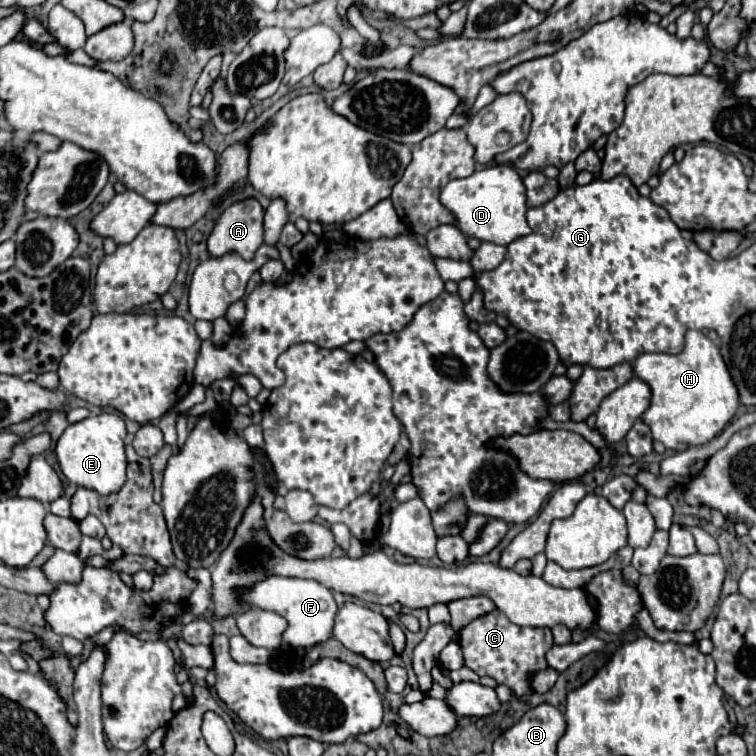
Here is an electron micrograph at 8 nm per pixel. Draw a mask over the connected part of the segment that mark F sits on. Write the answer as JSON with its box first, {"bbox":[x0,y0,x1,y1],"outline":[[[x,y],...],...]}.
{"bbox":[242,576,338,648],"outline":[[[268,576],[266,580],[254,584],[250,590],[242,592],[242,602],[248,606],[258,606],[262,610],[272,610],[284,616],[288,620],[284,642],[290,644],[292,648],[310,648],[320,642],[326,642],[332,634],[334,616],[338,610],[332,598],[332,590],[318,584],[316,580],[280,578],[280,576]]]}

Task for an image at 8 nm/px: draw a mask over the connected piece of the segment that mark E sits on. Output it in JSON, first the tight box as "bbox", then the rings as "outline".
{"bbox":[56,414,126,494],"outline":[[[118,414],[88,416],[76,424],[70,424],[56,442],[56,456],[64,476],[76,486],[96,490],[98,494],[118,492],[126,482],[126,454],[124,454],[126,424]]]}

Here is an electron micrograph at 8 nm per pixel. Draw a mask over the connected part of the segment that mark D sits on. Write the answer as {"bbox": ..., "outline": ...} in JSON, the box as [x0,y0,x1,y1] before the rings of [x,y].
{"bbox":[440,164,530,246],"outline":[[[508,164],[488,166],[484,170],[476,170],[468,178],[452,180],[440,194],[442,204],[456,214],[458,228],[466,236],[474,236],[482,242],[494,242],[508,246],[516,238],[530,234],[530,226],[526,222],[526,190],[518,172]]]}

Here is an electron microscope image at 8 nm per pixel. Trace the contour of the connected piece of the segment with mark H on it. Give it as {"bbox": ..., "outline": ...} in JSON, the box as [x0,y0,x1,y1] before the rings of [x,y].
{"bbox":[632,330,740,450],"outline":[[[698,330],[686,332],[686,348],[678,356],[674,356],[674,354],[642,354],[632,362],[632,370],[634,370],[634,376],[640,378],[642,382],[646,382],[652,390],[652,404],[644,412],[642,420],[650,426],[652,438],[662,442],[670,450],[678,450],[678,444],[698,446],[698,444],[710,442],[714,436],[718,436],[726,428],[726,424],[732,420],[732,416],[738,410],[738,404],[740,404],[738,390],[728,374],[728,368],[720,356],[720,350],[710,338],[706,338]]]}

